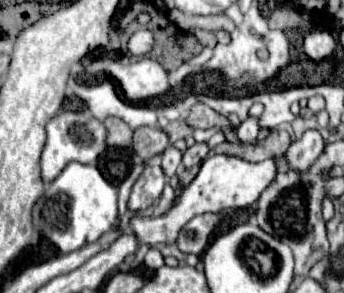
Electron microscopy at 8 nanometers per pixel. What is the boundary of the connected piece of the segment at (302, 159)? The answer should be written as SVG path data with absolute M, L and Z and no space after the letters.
M309 129L303 133L303 137L295 139L291 147L285 153L285 159L289 161L291 169L295 171L307 171L315 159L323 153L325 141L317 129Z

